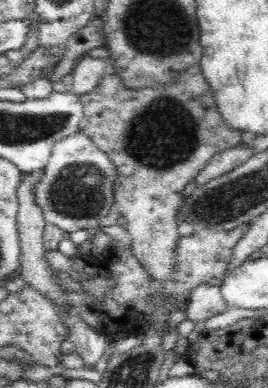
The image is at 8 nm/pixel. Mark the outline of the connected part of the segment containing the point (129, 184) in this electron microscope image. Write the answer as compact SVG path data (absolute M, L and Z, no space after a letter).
M200 65L190 66L175 80L175 84L153 90L152 88L129 89L119 75L104 74L97 89L80 95L83 116L80 130L94 142L94 145L109 155L116 168L114 199L116 211L126 218L125 227L132 238L132 253L156 282L167 282L176 271L176 248L180 239L177 233L175 214L181 202L183 190L198 172L216 154L247 140L246 133L226 124L214 101L213 89L203 76Z

